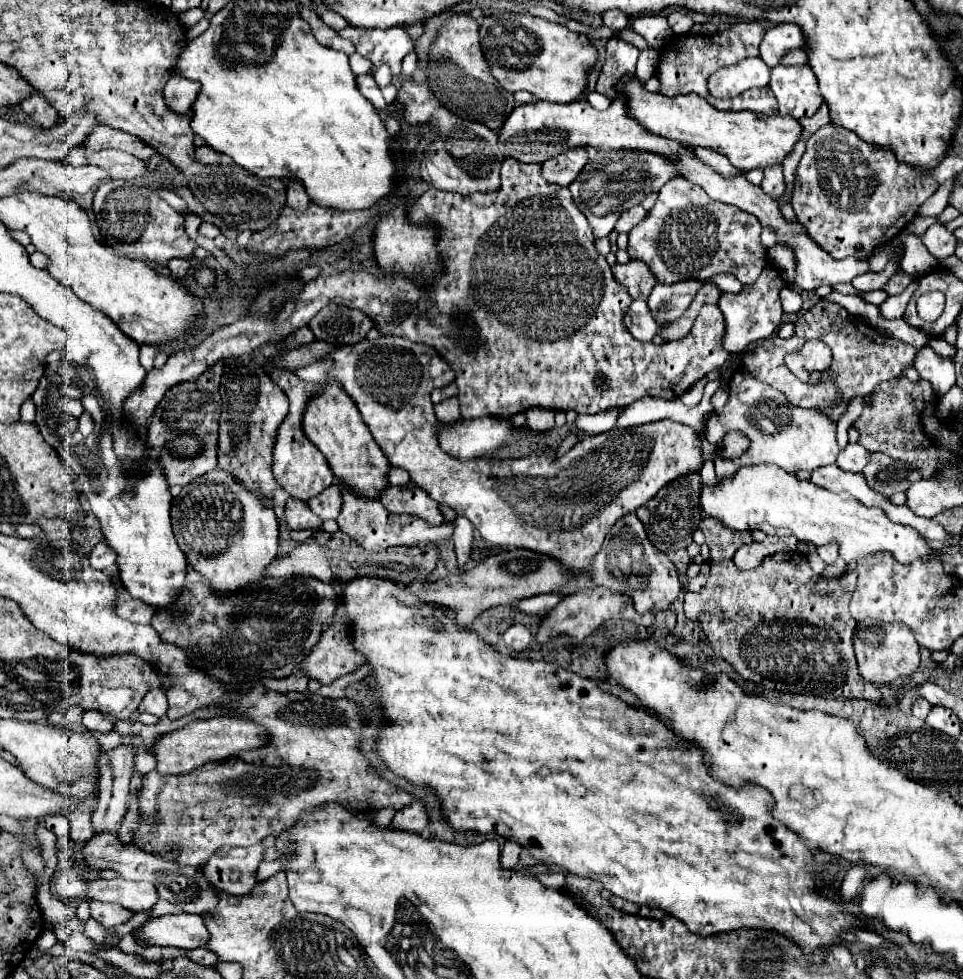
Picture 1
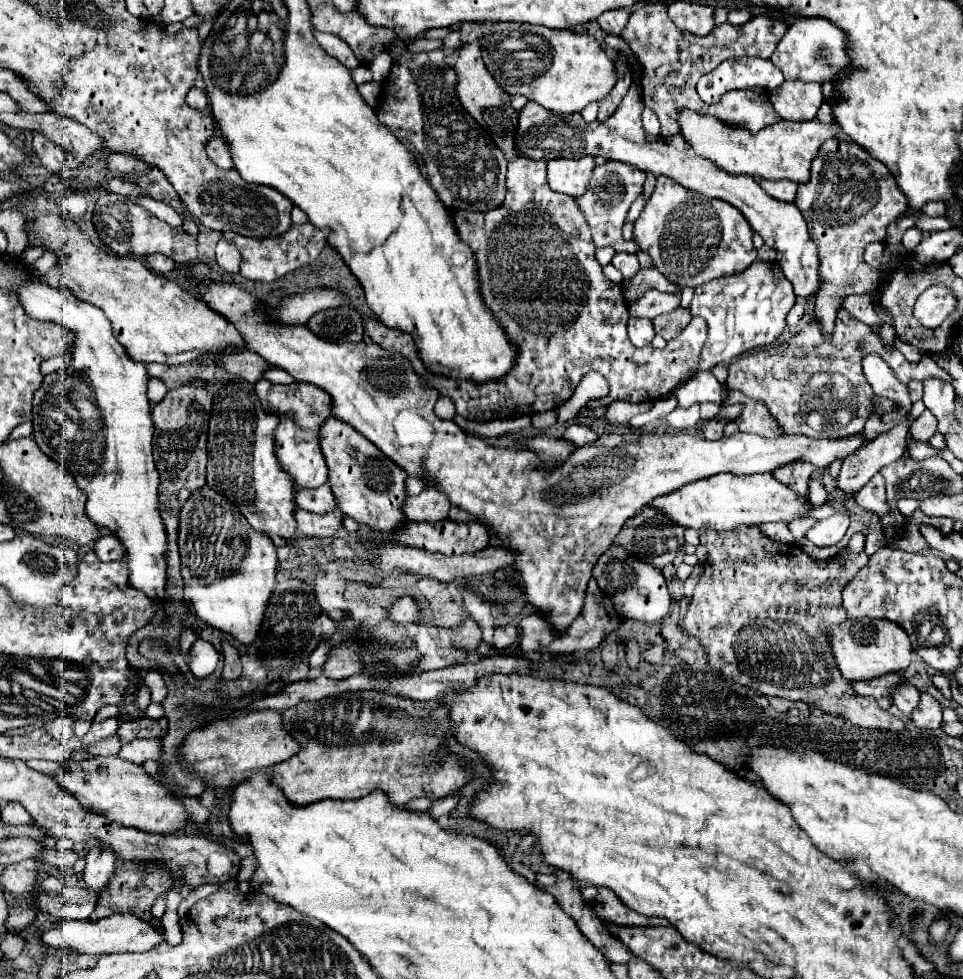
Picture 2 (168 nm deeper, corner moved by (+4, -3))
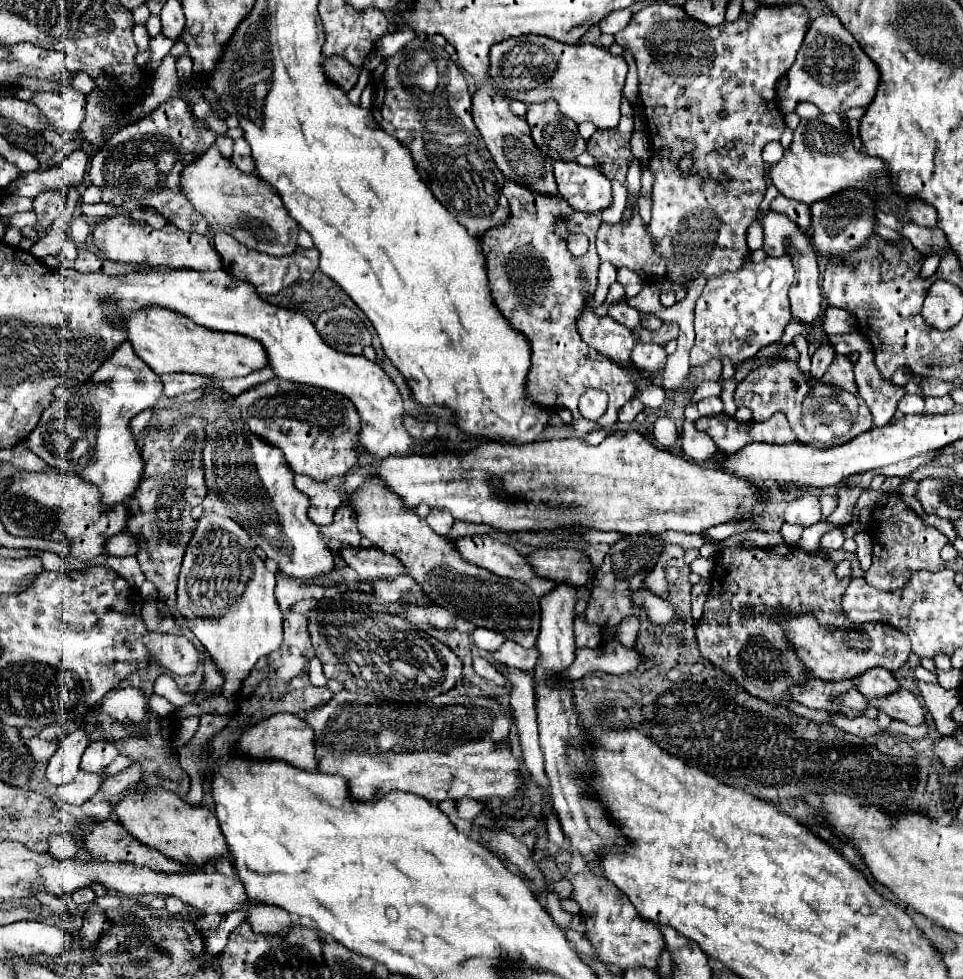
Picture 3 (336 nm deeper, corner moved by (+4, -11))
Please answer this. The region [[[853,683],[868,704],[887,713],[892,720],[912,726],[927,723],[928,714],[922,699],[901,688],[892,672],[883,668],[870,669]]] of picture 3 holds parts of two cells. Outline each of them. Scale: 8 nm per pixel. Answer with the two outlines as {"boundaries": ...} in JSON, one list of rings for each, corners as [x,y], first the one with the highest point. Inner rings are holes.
{"boundaries":[[[[883,668],[870,669],[863,676],[853,680],[853,683],[855,689],[858,689],[867,701],[885,700],[901,688],[901,684],[892,672]]],[[[904,688],[892,693],[885,700],[870,700],[868,704],[887,713],[892,720],[902,721],[908,725],[920,726],[927,723],[928,714],[922,699]]]]}

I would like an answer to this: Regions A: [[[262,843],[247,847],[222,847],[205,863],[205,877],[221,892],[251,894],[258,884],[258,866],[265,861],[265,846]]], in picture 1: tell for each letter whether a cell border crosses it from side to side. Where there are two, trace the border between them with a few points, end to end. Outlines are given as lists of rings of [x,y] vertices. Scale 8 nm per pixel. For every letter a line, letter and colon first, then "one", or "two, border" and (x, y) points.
A: one

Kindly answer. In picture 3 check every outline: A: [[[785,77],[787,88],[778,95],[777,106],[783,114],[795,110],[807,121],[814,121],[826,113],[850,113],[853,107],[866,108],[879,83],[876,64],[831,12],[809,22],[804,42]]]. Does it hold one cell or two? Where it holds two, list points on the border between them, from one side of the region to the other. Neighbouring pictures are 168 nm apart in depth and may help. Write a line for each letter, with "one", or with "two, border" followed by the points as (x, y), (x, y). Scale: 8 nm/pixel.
A: two, border (795, 109), (794, 107), (800, 101), (809, 101), (823, 113)

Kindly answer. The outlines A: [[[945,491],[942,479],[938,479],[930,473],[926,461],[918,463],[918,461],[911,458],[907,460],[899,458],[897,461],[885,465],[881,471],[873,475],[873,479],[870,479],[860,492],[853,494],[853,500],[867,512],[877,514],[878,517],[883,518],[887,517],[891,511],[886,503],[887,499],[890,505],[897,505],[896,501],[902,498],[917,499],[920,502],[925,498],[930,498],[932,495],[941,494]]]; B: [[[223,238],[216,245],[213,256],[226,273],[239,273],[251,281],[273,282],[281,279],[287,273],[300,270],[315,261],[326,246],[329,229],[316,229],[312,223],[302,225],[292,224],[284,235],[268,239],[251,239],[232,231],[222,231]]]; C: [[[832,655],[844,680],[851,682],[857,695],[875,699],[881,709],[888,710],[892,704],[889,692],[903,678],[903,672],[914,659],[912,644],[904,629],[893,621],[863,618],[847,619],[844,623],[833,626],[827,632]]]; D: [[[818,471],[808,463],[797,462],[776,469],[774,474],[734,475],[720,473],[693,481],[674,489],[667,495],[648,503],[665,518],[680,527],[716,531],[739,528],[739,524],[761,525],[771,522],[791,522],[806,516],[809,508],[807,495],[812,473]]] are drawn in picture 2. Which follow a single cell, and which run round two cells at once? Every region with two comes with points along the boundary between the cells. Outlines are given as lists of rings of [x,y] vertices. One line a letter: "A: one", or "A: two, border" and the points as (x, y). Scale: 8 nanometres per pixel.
A: two, border (880, 472), (884, 480), (884, 492), (887, 498)
B: two, border (223, 238), (229, 240), (239, 253), (239, 272)
C: two, border (901, 673), (889, 672), (871, 679), (859, 679), (851, 682)
D: two, border (774, 474), (773, 476), (777, 480), (790, 486), (797, 493), (806, 496)

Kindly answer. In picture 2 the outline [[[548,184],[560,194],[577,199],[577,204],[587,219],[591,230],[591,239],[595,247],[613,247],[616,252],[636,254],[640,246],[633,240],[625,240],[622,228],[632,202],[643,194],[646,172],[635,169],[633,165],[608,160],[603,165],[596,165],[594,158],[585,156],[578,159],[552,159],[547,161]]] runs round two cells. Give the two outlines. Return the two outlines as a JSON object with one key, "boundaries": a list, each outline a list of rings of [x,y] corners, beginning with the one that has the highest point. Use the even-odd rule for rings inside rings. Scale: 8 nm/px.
{"boundaries":[[[[594,158],[552,159],[547,161],[548,184],[560,194],[579,197],[589,189],[589,181],[597,167]]],[[[608,160],[603,165],[595,167],[589,189],[586,193],[575,197],[577,204],[587,219],[591,230],[591,239],[595,247],[613,247],[616,252],[636,254],[641,251],[640,246],[633,240],[625,240],[622,228],[627,218],[632,202],[643,194],[646,172],[635,169],[633,165],[619,161]]]]}

